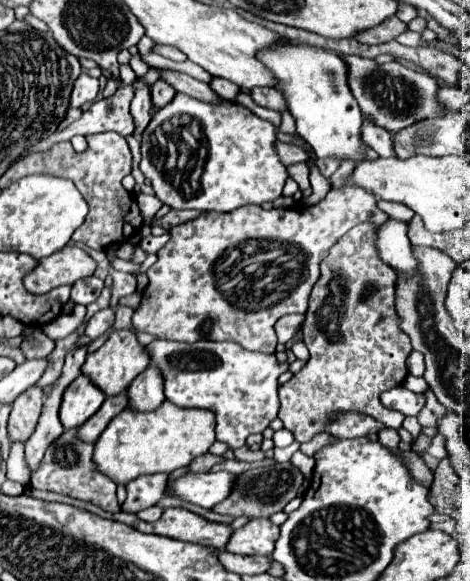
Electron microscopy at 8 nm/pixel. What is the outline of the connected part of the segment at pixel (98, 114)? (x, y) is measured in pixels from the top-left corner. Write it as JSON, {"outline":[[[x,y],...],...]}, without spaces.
{"outline":[[[131,85],[120,87],[110,99],[96,101],[68,129],[52,133],[50,137],[40,141],[36,147],[32,147],[26,153],[46,151],[50,145],[54,145],[58,141],[70,141],[70,137],[74,137],[74,135],[90,135],[90,133],[104,133],[104,131],[116,131],[122,137],[132,135],[132,131],[134,131],[134,121],[130,115],[132,97],[134,97],[134,89]]]}

